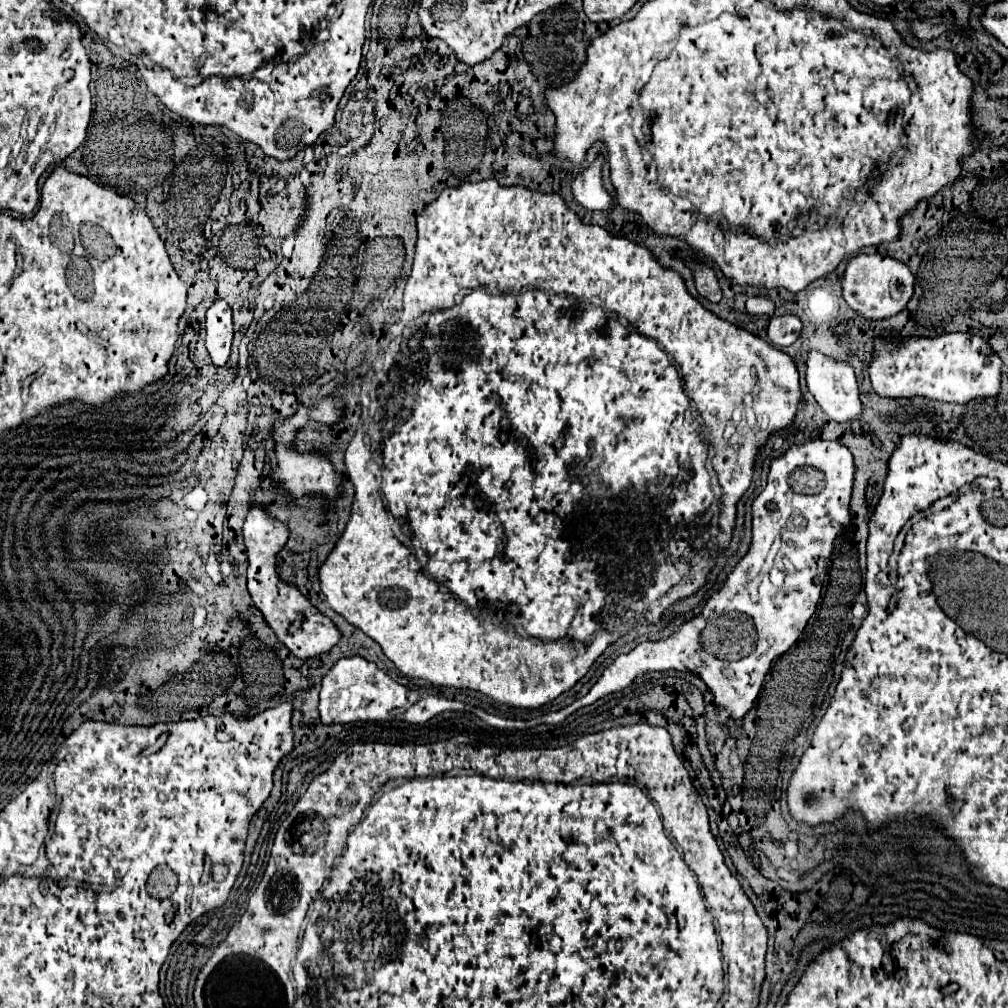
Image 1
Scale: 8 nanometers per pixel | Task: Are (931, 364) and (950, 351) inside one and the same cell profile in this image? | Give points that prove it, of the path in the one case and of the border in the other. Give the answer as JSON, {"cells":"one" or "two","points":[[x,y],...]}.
{"cells":"one","points":[[946,363]]}

